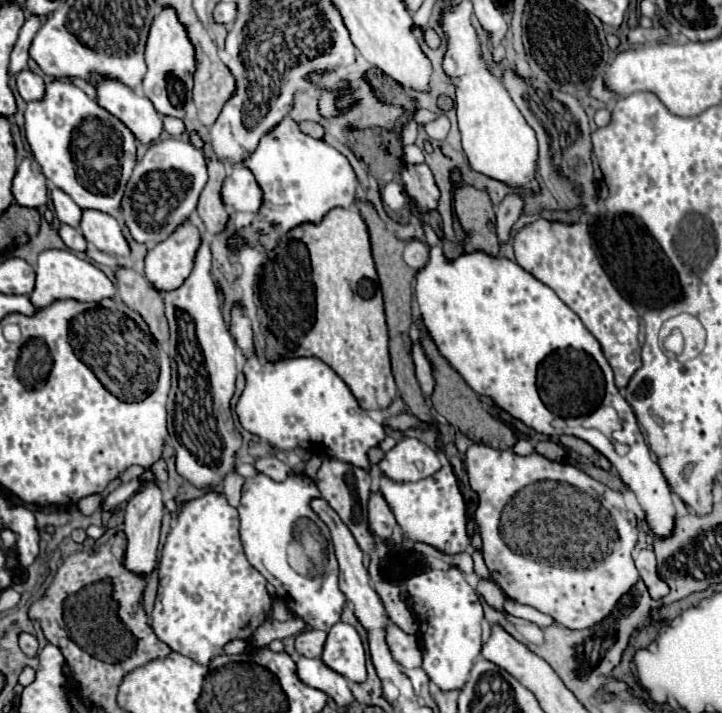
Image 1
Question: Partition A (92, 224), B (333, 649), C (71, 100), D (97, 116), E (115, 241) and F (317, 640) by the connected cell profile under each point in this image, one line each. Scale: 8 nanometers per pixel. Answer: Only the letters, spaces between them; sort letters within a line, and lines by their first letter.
A E
B
C D
F

